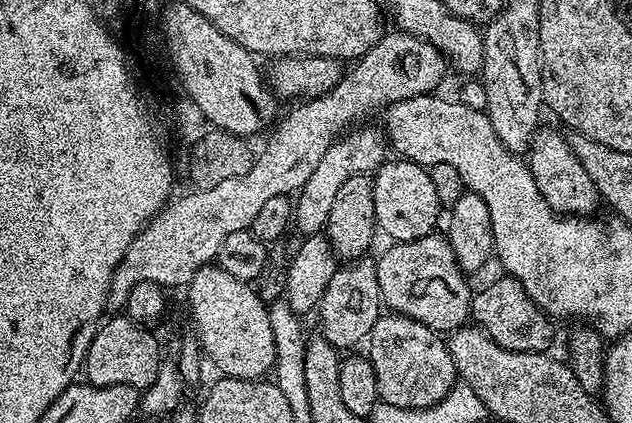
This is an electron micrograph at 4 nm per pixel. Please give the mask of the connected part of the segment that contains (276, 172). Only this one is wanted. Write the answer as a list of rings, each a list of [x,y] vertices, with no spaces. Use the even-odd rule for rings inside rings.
[[[398,30],[388,31],[364,56],[354,61],[349,70],[344,71],[333,90],[304,99],[300,108],[293,109],[283,121],[280,119],[270,129],[271,137],[252,159],[249,174],[228,178],[218,186],[191,190],[188,196],[176,195],[168,200],[129,244],[125,258],[121,258],[113,270],[107,308],[122,309],[130,291],[146,280],[167,290],[182,289],[190,284],[197,270],[208,267],[214,261],[221,242],[225,242],[228,234],[250,229],[253,218],[257,218],[257,210],[261,210],[264,202],[269,202],[269,198],[290,197],[298,193],[299,188],[305,186],[309,174],[313,174],[317,162],[321,162],[325,150],[329,150],[337,137],[356,123],[354,120],[358,116],[374,108],[382,109],[414,96],[434,93],[446,72],[449,72],[447,57],[420,36]]]

